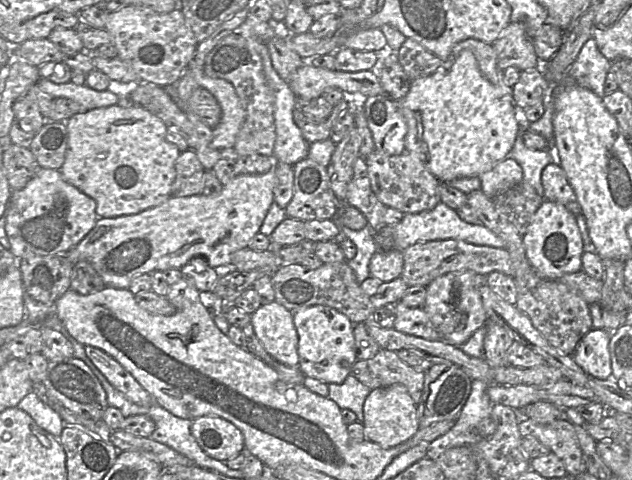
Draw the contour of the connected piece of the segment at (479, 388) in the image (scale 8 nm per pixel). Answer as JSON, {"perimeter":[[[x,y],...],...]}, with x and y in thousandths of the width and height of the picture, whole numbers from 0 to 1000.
{"perimeter":[[[745,794],[745,817],[720,885],[706,904],[680,921],[672,954],[688,960],[707,935],[748,927],[766,915],[759,910],[755,888],[761,875],[777,865],[778,838],[771,813],[767,796]]]}

